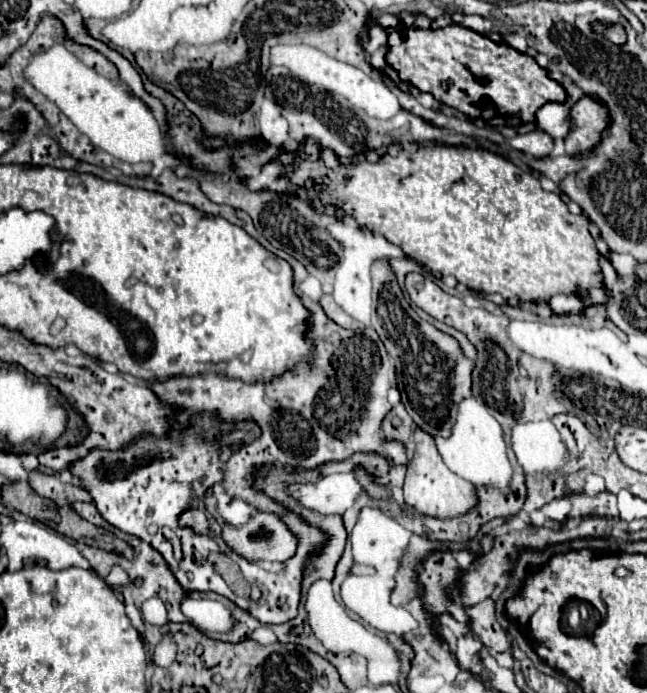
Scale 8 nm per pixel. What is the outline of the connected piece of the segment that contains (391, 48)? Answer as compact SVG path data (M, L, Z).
M404 23L386 29L386 63L398 71L400 79L420 91L434 95L442 105L454 107L468 117L482 117L490 125L526 125L534 123L534 113L548 101L564 101L566 91L552 81L546 71L528 55L518 53L510 45L496 45L488 37L462 25L446 25L440 29L406 27Z

